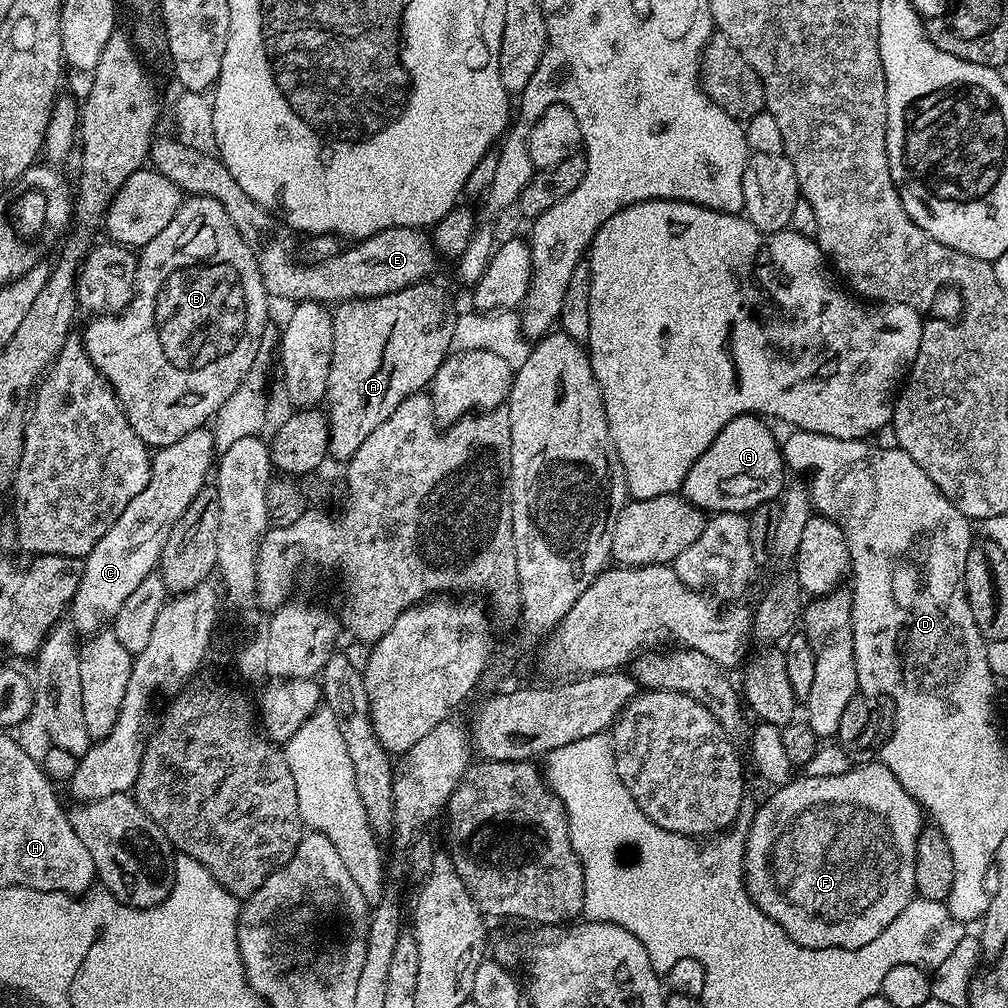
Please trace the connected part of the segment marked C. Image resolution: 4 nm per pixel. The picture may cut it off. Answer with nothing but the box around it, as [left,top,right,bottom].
[70,427,216,638]

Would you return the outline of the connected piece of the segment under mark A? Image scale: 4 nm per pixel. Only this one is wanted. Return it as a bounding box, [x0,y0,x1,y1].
[326,282,458,462]

